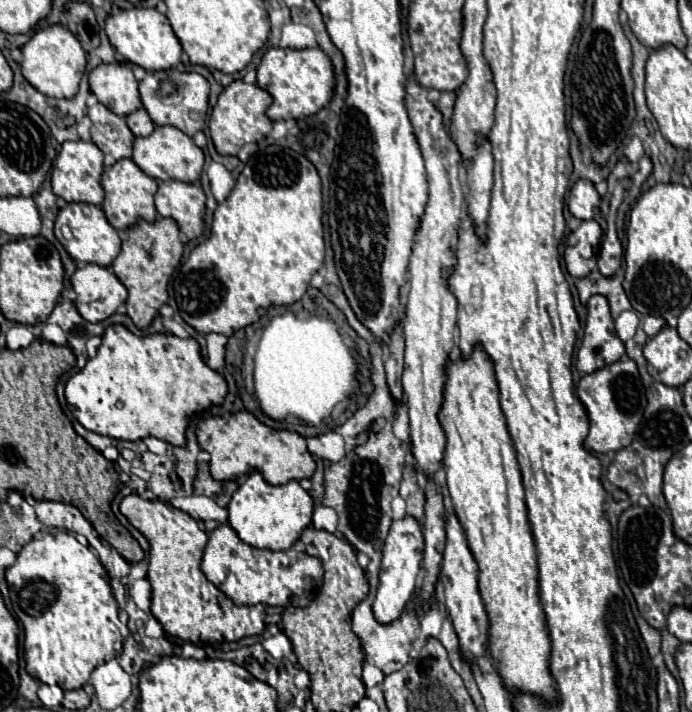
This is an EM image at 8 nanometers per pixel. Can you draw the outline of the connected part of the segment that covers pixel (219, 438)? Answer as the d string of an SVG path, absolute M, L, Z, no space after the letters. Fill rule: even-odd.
M240 411L230 415L228 419L222 417L208 417L202 419L196 427L198 443L204 451L212 455L210 473L218 481L240 481L248 473L258 471L262 477L272 485L282 485L292 479L310 479L316 471L316 461L306 447L306 439L296 431L278 431L260 423L252 413Z

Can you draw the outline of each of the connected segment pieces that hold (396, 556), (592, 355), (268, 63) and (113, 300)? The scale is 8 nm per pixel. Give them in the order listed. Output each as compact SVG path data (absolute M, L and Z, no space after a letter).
M410 515L392 521L386 545L382 549L382 569L380 569L380 587L374 599L374 615L382 623L390 623L400 617L404 605L408 603L412 591L416 589L416 575L420 571L420 561L424 553L424 537L418 521Z
M592 295L588 301L584 339L576 355L578 371L584 375L592 373L602 365L610 365L610 361L618 361L618 357L622 357L624 353L624 343L616 335L606 297Z
M272 47L264 53L262 57L262 63L258 67L258 85L262 89L266 89L272 97L274 97L274 103L270 105L270 109L266 111L268 117L272 121L278 121L278 119L300 119L300 117L308 117L308 115L314 115L318 113L322 107L326 107L334 95L334 87L336 87L336 81L334 81L334 69L332 69L332 61L330 57L322 51L322 49L282 49L282 47Z
M86 265L76 269L70 281L78 293L76 307L80 315L90 323L100 323L114 315L128 297L126 287L106 267Z

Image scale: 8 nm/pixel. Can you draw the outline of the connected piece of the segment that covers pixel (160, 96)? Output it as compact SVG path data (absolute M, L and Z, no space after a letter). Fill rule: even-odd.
M160 71L160 73L148 73L144 81L140 81L140 95L144 109L152 117L156 125L172 125L186 135L194 137L198 131L202 131L206 113L208 113L208 95L210 85L208 81L198 73L178 73L178 71Z

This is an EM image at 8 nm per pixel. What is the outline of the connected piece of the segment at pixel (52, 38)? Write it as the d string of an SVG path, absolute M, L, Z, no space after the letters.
M52 25L34 33L34 37L22 47L22 53L24 53L22 75L40 93L56 99L70 99L78 93L80 79L86 71L86 51L66 27Z

